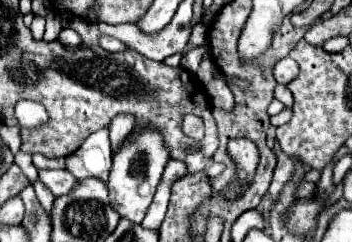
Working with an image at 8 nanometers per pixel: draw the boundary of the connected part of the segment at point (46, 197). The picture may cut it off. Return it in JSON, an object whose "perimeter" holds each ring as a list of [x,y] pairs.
{"perimeter":[[[36,179],[36,183],[34,183],[34,191],[36,191],[36,195],[38,195],[38,201],[42,203],[42,207],[50,213],[50,209],[52,209],[52,201],[54,201],[54,195],[52,195],[52,191],[40,181],[40,179]]]}

